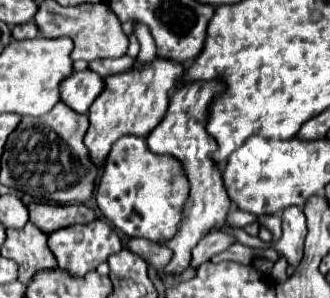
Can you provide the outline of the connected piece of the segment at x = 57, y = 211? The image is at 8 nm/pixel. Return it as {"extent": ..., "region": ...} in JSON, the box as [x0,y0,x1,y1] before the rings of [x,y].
{"extent":[29,204,97,234],"region":[[[29,204],[29,218],[33,224],[39,224],[39,228],[45,234],[51,234],[59,228],[67,228],[73,224],[89,224],[97,220],[95,210],[85,204]]]}

